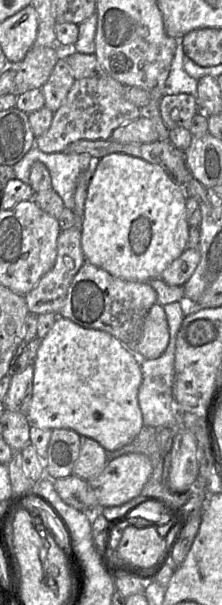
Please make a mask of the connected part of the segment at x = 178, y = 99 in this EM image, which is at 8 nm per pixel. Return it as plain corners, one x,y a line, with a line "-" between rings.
180,93
164,95
160,101
160,113
166,127
189,129
192,118
199,112
197,97

